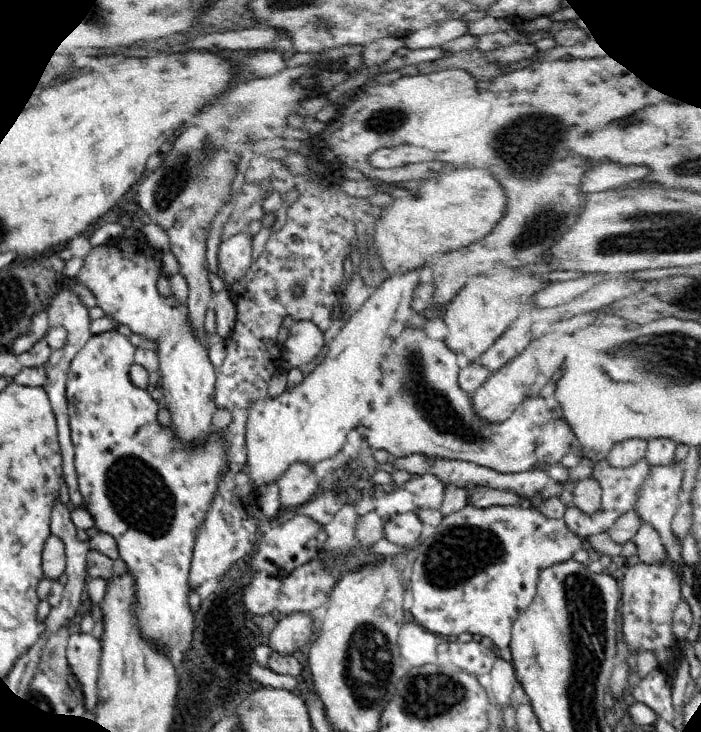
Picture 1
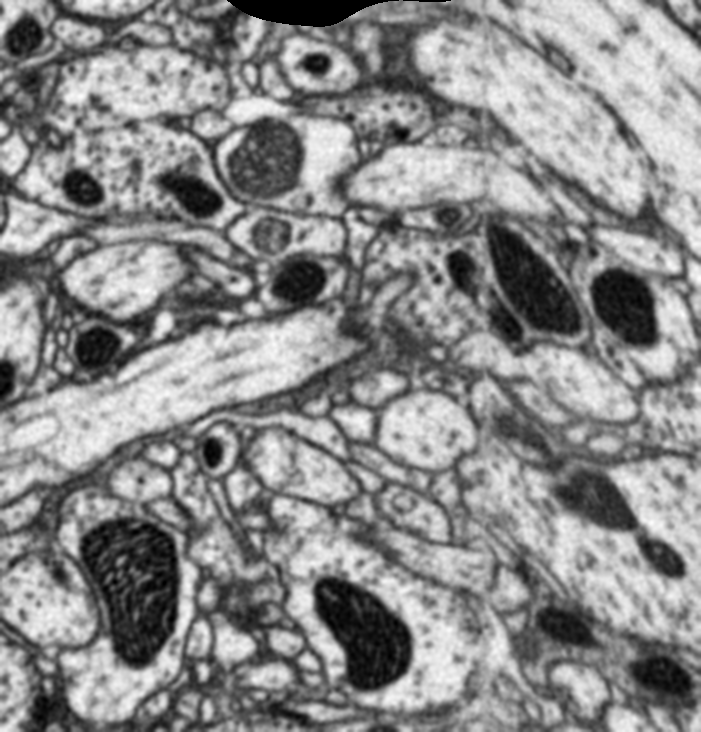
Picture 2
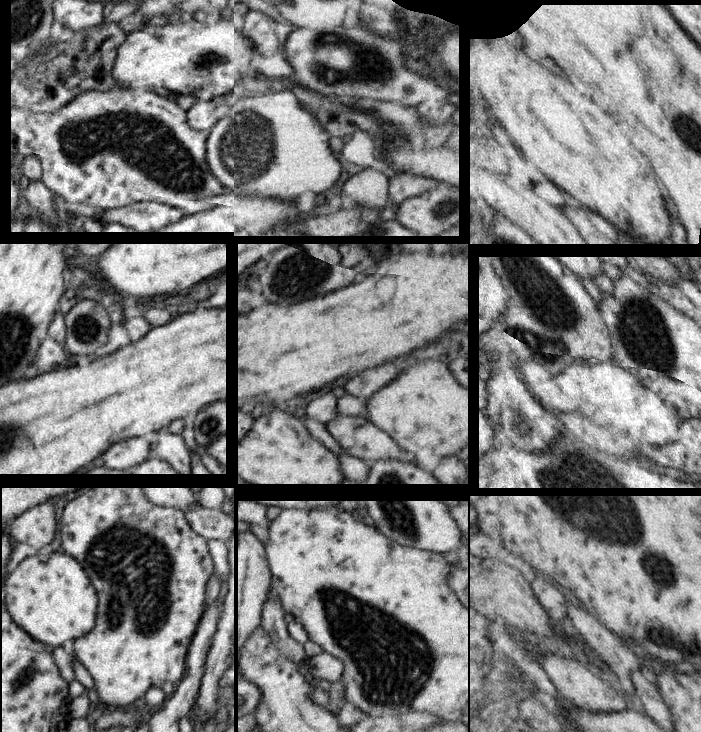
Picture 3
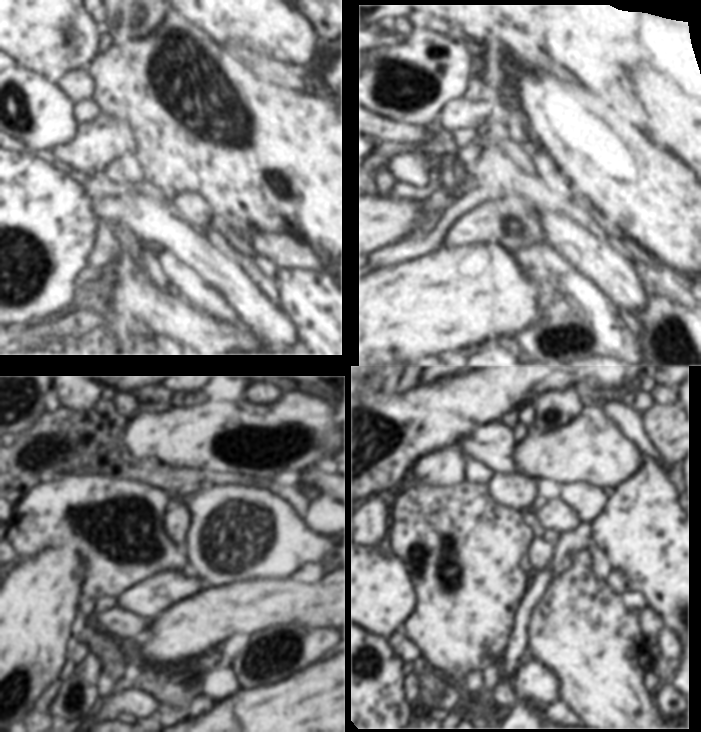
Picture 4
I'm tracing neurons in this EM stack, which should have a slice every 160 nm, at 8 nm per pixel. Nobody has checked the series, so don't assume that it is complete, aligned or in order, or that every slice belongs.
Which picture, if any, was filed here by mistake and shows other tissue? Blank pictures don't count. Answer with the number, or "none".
none

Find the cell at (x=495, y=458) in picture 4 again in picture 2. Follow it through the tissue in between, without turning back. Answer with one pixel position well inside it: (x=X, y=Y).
(x=210, y=542)

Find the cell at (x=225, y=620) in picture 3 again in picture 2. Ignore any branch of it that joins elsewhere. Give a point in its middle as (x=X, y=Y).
(x=241, y=488)

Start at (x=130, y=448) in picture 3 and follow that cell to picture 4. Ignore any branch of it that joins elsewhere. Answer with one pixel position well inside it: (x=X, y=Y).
(x=444, y=467)

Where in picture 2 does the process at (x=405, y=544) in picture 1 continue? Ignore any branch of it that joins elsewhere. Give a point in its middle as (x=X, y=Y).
(x=218, y=449)

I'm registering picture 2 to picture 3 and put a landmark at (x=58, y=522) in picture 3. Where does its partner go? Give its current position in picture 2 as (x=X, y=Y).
(x=46, y=520)

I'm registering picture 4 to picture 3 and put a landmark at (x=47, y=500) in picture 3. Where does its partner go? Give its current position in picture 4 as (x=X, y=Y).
(x=373, y=494)

